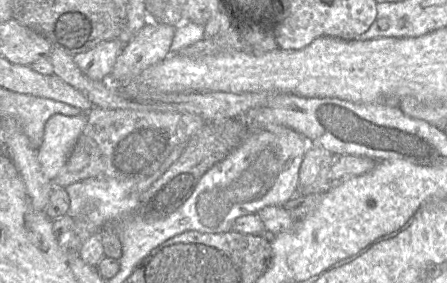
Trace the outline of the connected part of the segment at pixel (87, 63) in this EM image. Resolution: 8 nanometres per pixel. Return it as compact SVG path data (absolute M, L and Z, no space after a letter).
M115 38L74 56L74 61L88 78L95 81L107 80L124 45L119 38Z

